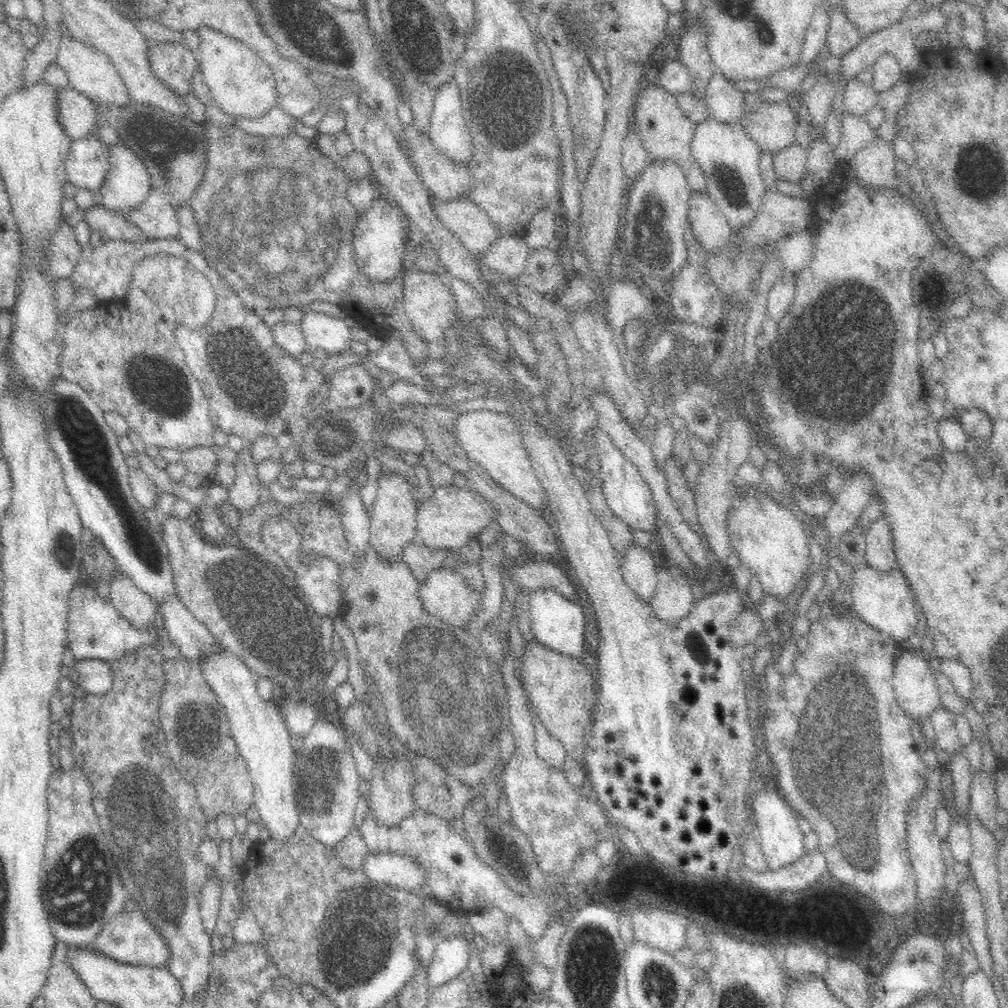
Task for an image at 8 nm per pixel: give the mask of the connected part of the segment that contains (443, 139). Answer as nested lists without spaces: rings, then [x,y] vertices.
[[[453,80],[437,89],[428,116],[427,135],[438,153],[462,163],[471,157],[472,143],[459,96],[459,88]]]

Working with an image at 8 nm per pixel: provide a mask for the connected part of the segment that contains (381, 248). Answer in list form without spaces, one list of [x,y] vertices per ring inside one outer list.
[[[375,186],[374,204],[366,213],[353,230],[352,250],[355,263],[361,273],[374,284],[392,284],[403,266],[406,251],[403,232],[409,222],[393,201],[383,200],[378,186]]]

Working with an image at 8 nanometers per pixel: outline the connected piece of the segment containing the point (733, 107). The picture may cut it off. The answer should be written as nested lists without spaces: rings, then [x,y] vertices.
[[[712,68],[705,86],[704,113],[712,115],[720,122],[738,122],[744,108],[742,93],[736,84],[728,80],[718,68]]]

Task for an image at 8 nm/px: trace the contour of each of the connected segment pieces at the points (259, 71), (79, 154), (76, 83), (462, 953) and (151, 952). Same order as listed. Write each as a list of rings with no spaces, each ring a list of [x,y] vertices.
[[[200,28],[197,69],[214,102],[226,114],[257,117],[276,102],[276,85],[272,70],[248,46],[211,28]]]
[[[95,134],[72,141],[65,162],[66,182],[77,189],[100,188],[108,168],[108,147],[99,143]]]
[[[72,35],[61,36],[54,64],[64,71],[68,86],[86,95],[97,104],[107,102],[113,109],[117,109],[130,101],[126,85],[114,64],[109,60],[109,56],[98,48],[72,37]]]
[[[467,931],[458,938],[450,941],[436,941],[435,955],[427,966],[426,986],[431,993],[446,982],[454,980],[460,970],[467,968],[469,944],[472,941],[472,932]]]
[[[134,912],[132,916],[118,914],[106,928],[104,932],[97,936],[90,948],[96,948],[104,952],[105,956],[110,956],[113,960],[122,964],[147,965],[150,967],[164,967],[168,960],[168,945],[162,941],[152,925],[144,918],[144,913]]]

